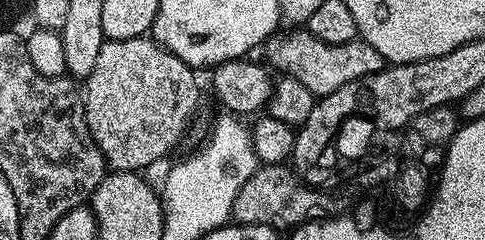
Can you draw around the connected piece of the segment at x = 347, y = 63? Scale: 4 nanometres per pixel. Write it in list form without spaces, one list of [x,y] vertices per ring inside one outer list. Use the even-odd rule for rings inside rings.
[[[288,29],[283,33],[277,33],[268,40],[267,62],[280,70],[280,73],[293,75],[310,93],[317,97],[334,93],[334,89],[342,89],[342,85],[350,85],[350,81],[358,81],[358,77],[366,77],[370,73],[378,73],[386,61],[374,45],[370,45],[364,39],[357,37],[354,41],[346,41],[346,45],[330,45],[326,41],[318,41],[307,29]]]

